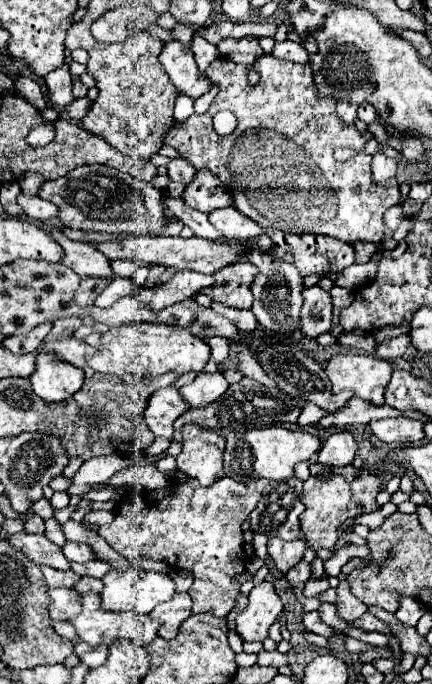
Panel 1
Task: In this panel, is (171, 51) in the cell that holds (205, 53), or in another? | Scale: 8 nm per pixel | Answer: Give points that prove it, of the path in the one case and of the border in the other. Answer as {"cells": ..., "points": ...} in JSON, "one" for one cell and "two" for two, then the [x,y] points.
{"cells":"two","points":[[189,46],[190,50],[194,53],[195,61],[198,65],[198,70],[201,72],[202,76],[206,75]]}

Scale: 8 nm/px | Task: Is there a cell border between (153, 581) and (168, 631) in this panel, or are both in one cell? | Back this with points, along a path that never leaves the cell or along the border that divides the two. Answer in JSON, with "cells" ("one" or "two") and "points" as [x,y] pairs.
{"cells":"two","points":[[149,615],[149,613],[158,604],[172,600],[174,594],[177,594],[177,592]]}

